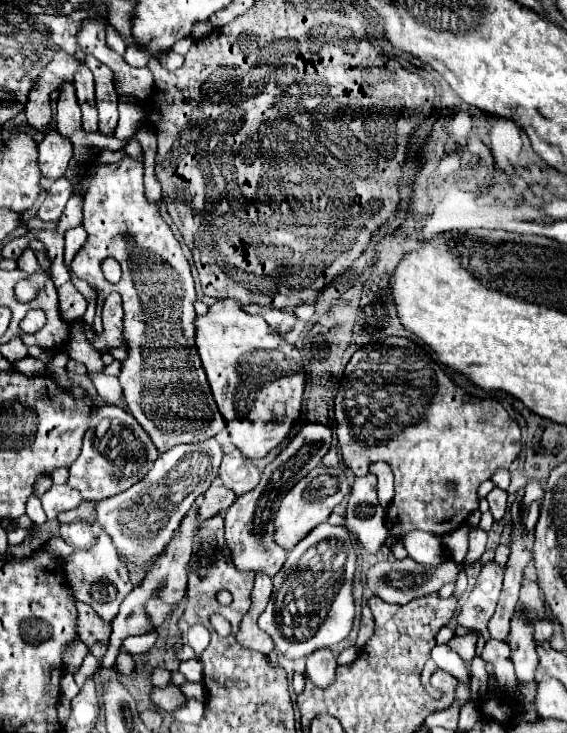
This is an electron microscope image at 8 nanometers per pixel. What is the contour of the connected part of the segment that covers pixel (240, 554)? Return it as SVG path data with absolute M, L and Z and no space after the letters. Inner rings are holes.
M319 422L303 424L299 432L289 440L289 444L281 450L281 454L271 464L265 466L261 482L251 492L239 496L237 502L225 512L225 534L231 548L233 564L239 570L265 572L267 576L275 576L281 570L287 558L287 550L281 550L281 546L273 542L273 518L279 510L283 492L291 490L301 478L305 478L309 470L313 470L321 462L321 458L329 452L331 436L333 432L325 424Z

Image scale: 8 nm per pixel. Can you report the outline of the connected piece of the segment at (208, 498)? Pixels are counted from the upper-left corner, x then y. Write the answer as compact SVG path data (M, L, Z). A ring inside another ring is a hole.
M211 486L203 498L199 500L199 506L197 506L197 518L199 520L205 520L205 518L211 518L213 514L219 514L219 512L225 512L231 504L235 502L235 494L223 486Z

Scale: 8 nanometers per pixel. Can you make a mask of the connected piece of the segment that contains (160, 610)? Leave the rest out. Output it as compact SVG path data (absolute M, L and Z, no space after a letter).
M151 598L151 600L147 602L147 616L153 620L155 626L161 626L163 620L173 612L173 608L175 608L175 606L169 606L169 604L165 604L165 602L157 600L157 598Z

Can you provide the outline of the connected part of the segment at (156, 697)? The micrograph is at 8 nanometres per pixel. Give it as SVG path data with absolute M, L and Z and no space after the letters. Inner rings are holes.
M175 684L165 686L165 688L153 688L153 692L149 694L149 698L151 698L151 702L157 708L167 710L167 712L177 710L185 702L185 696L181 694L181 690Z

